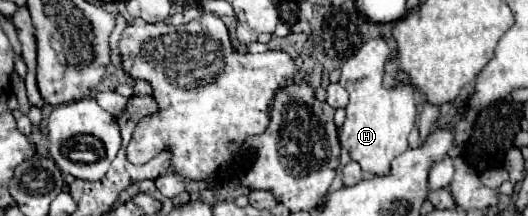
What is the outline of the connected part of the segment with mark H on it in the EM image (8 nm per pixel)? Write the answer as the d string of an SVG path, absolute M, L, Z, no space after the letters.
M383 38L369 40L359 48L355 56L351 56L341 66L341 80L339 80L339 84L345 86L345 90L349 92L349 104L345 108L347 120L339 130L341 146L349 150L351 160L359 162L365 172L377 176L387 174L391 160L407 150L407 138L417 118L417 106L415 106L417 90L403 72L397 74L397 80L401 84L391 88L383 86L385 64L393 58L395 52L385 44Z

